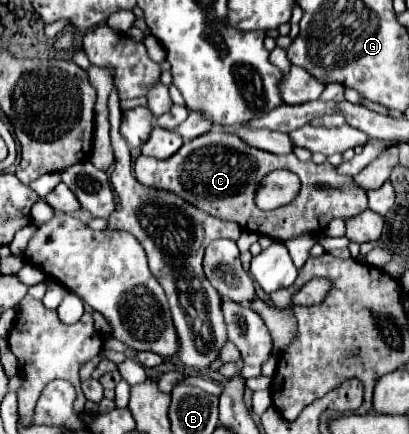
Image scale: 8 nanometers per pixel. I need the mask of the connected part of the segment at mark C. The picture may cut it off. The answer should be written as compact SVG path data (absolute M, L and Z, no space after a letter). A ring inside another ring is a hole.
M210 131L206 135L200 135L194 141L184 143L168 159L154 159L154 157L146 157L146 155L138 155L136 161L134 161L134 173L136 173L136 179L140 183L146 183L146 185L158 187L158 189L166 189L166 191L174 191L180 199L186 199L186 203L192 203L194 207L198 207L198 209L202 209L202 211L206 211L206 213L210 213L218 219L238 223L242 227L242 231L268 235L274 241L286 241L286 239L292 239L292 237L302 235L302 233L314 233L314 235L322 233L326 229L326 225L330 223L330 219L334 219L334 217L346 219L346 217L358 215L358 213L368 209L366 207L366 193L352 183L352 177L338 175L334 171L334 165L330 165L328 161L318 165L314 161L300 161L294 153L276 155L276 153L270 153L270 151L262 151L262 149L256 149L256 147L242 143L236 135L224 133L224 131ZM270 169L290 169L290 171L294 171L296 175L300 175L302 189L290 205L284 205L284 207L274 209L274 211L260 211L254 203L254 191L258 189L262 177Z

